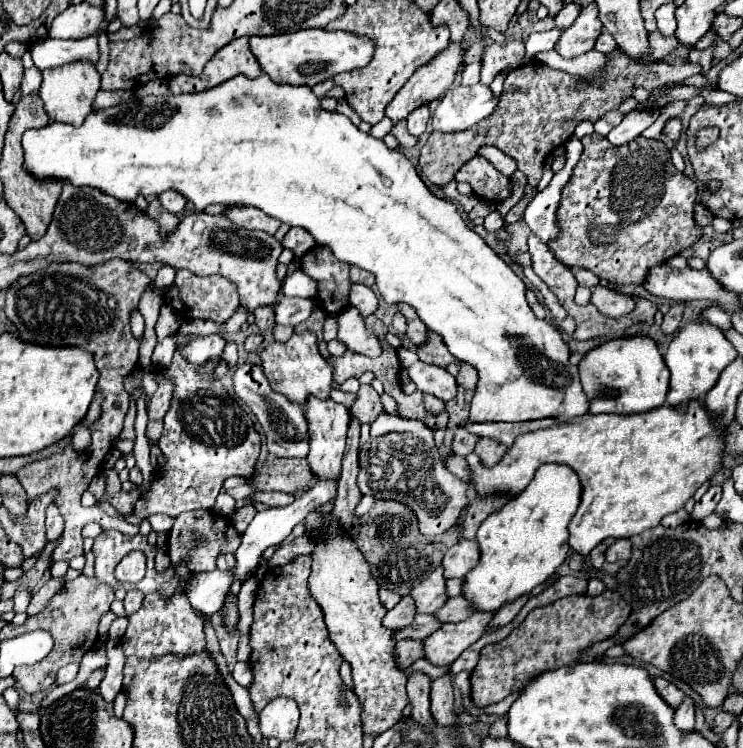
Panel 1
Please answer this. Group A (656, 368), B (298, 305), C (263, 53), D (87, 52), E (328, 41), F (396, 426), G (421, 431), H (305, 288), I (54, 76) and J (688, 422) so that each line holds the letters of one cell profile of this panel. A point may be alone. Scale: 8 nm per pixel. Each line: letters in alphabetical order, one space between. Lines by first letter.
A
B
C E
D
F G
H
I
J

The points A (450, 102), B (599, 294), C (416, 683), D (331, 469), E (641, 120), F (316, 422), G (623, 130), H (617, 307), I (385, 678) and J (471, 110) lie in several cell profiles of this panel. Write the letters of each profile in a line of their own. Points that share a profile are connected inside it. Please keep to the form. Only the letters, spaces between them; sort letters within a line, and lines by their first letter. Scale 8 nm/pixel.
A J
B H
C
D F
E G
I

